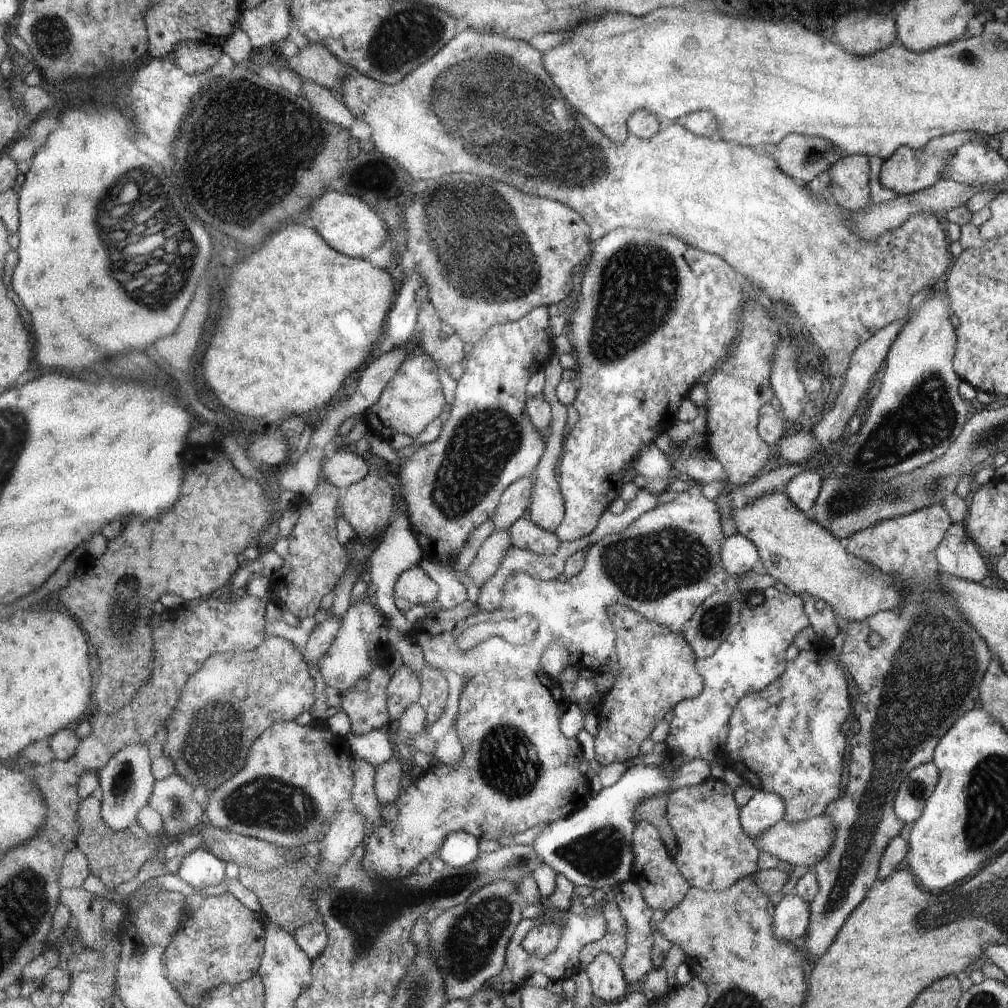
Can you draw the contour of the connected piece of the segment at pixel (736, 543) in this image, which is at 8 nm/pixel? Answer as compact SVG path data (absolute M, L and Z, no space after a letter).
M738 533L724 537L718 549L719 567L727 574L739 577L760 565L760 558L753 544Z

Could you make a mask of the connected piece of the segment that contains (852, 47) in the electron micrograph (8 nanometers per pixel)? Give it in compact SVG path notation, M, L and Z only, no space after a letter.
M847 10L835 16L833 34L837 44L853 56L867 56L879 52L895 42L895 24L890 14L865 14L865 10Z

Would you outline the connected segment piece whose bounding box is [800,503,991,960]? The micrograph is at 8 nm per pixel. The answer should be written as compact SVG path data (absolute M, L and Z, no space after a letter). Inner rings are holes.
M936 503L896 518L884 519L851 533L847 540L841 540L847 553L872 563L883 573L901 581L908 598L901 609L873 614L861 623L836 620L837 630L847 632L839 662L857 685L857 700L851 706L851 712L860 726L855 735L848 734L841 796L829 802L823 812L832 823L833 836L827 855L812 867L818 890L814 900L807 904L809 916L803 934L805 945L800 949L805 958L813 960L824 954L849 914L863 901L867 890L878 882L881 856L887 844L900 834L903 825L892 808L901 782L913 768L931 762L933 750L947 730L963 714L979 705L978 687L991 660L990 655L983 640L964 622L954 603L937 591L934 584L939 572L934 551L951 524L942 504ZM871 632L881 637L877 648L867 645Z

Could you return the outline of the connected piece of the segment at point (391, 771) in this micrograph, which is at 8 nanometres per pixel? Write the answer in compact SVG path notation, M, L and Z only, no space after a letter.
M392 757L376 768L375 791L382 804L399 801L402 787L405 787L406 783L405 768L397 758Z

